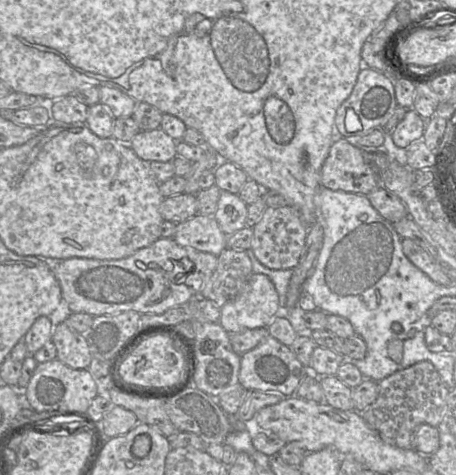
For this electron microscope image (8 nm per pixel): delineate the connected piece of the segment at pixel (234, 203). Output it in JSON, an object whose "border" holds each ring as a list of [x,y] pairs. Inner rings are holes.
{"border":[[[221,190],[214,217],[227,236],[246,227],[247,208],[238,194]]]}

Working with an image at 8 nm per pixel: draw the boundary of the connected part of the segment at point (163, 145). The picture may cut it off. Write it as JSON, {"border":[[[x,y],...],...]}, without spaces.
{"border":[[[162,128],[139,131],[128,143],[144,161],[172,161],[177,155],[176,143]]]}

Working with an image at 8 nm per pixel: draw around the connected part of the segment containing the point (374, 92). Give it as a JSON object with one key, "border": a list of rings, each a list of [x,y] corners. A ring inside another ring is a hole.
{"border":[[[375,69],[360,70],[350,96],[337,109],[334,124],[344,138],[350,135],[363,136],[373,129],[383,128],[397,107],[394,81]],[[349,109],[353,109],[362,122],[362,129],[355,133],[348,131],[345,126],[345,117]]]}

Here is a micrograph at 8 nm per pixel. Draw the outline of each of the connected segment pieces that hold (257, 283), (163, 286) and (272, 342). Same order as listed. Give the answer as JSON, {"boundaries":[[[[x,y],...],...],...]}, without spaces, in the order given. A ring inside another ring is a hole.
{"boundaries":[[[[253,273],[241,291],[220,308],[219,324],[228,333],[268,327],[279,307],[270,278]]],[[[159,238],[122,259],[65,259],[54,267],[53,273],[70,310],[94,317],[124,311],[162,314],[172,307],[186,305],[200,296],[216,266],[217,256],[211,253],[180,246],[173,238]]],[[[267,336],[256,347],[241,355],[239,383],[246,390],[279,391],[285,396],[295,395],[295,391],[307,374],[307,369],[297,359],[289,346]]]]}

